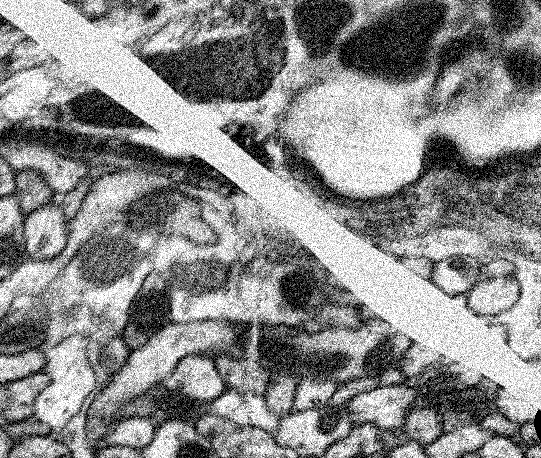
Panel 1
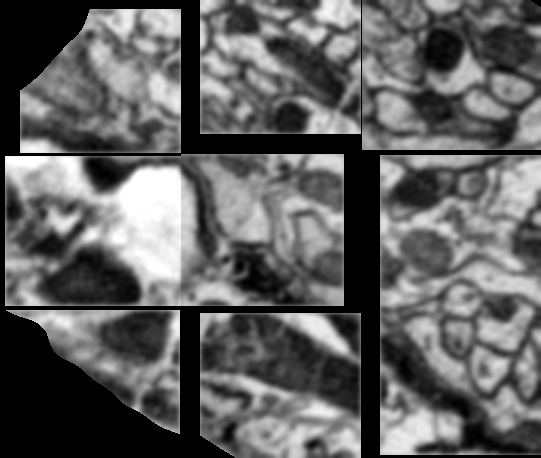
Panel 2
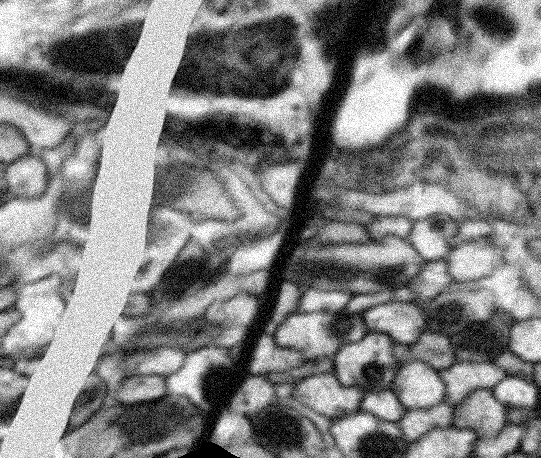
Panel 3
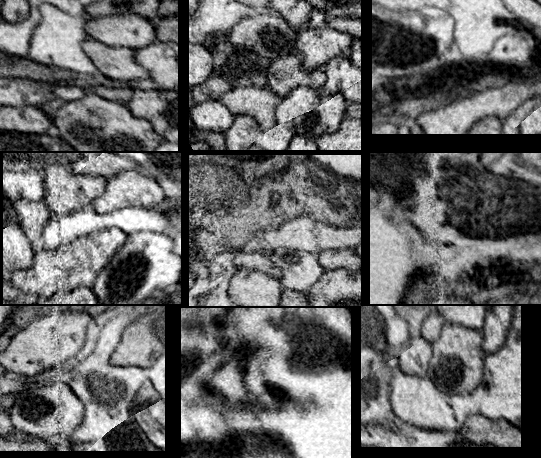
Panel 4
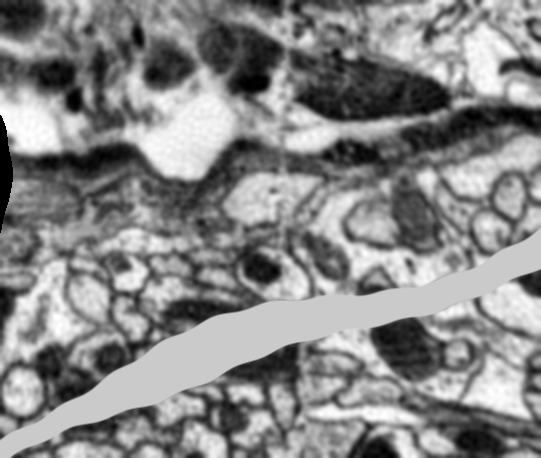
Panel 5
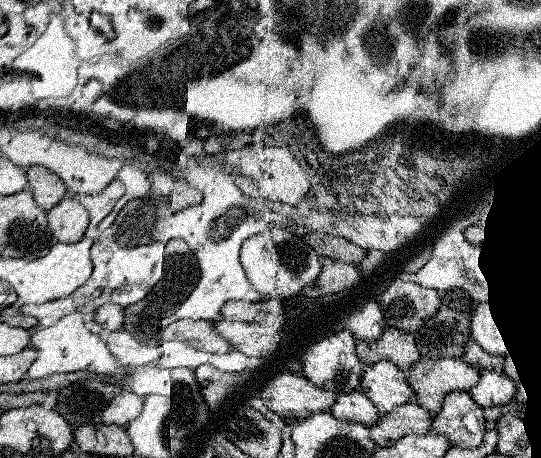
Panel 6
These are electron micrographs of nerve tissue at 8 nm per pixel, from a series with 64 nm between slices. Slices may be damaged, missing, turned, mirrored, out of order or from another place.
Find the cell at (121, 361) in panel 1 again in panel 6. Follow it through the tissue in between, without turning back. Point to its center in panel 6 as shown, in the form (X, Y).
(110, 317)

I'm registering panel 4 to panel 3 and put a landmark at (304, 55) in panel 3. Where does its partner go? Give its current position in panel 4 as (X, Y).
(433, 196)

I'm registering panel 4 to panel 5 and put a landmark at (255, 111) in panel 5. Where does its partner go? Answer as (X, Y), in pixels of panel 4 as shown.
(413, 234)

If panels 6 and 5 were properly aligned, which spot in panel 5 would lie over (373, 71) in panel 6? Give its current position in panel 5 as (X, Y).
(167, 100)

